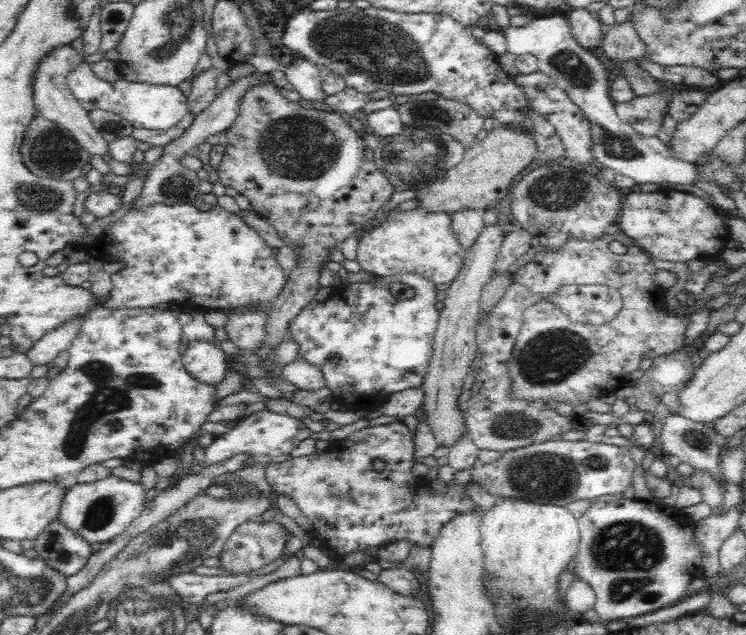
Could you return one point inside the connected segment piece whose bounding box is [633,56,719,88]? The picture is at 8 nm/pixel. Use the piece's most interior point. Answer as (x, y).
(692, 76)

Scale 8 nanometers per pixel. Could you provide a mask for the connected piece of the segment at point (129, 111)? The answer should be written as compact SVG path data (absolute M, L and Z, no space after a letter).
M82 62L72 70L67 77L67 84L72 95L80 106L88 112L99 108L118 114L118 116L132 123L133 128L147 128L150 130L168 130L172 128L189 110L188 100L176 86L159 86L144 82L105 82L97 78L91 64Z

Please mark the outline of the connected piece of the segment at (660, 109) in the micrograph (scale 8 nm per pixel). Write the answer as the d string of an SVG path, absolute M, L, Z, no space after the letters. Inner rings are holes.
M663 94L636 95L630 102L615 103L615 111L636 132L654 136L662 126L662 118L667 115L668 102L669 98Z

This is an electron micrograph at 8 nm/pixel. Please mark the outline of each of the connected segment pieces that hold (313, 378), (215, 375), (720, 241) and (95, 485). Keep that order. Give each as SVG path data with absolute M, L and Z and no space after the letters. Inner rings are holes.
M296 357L293 361L283 366L283 378L298 386L298 390L316 390L325 386L325 378L318 366Z
M190 340L183 353L185 369L200 382L218 384L229 370L228 357L217 342Z
M658 189L631 192L622 197L622 209L616 219L619 230L646 253L668 262L688 263L694 258L718 257L730 240L729 228L719 207L688 192Z
M111 474L94 482L77 482L71 486L63 499L59 511L60 519L66 527L88 543L102 544L118 537L118 534L123 534L144 511L147 502L147 491L142 487L140 480L134 482Z

